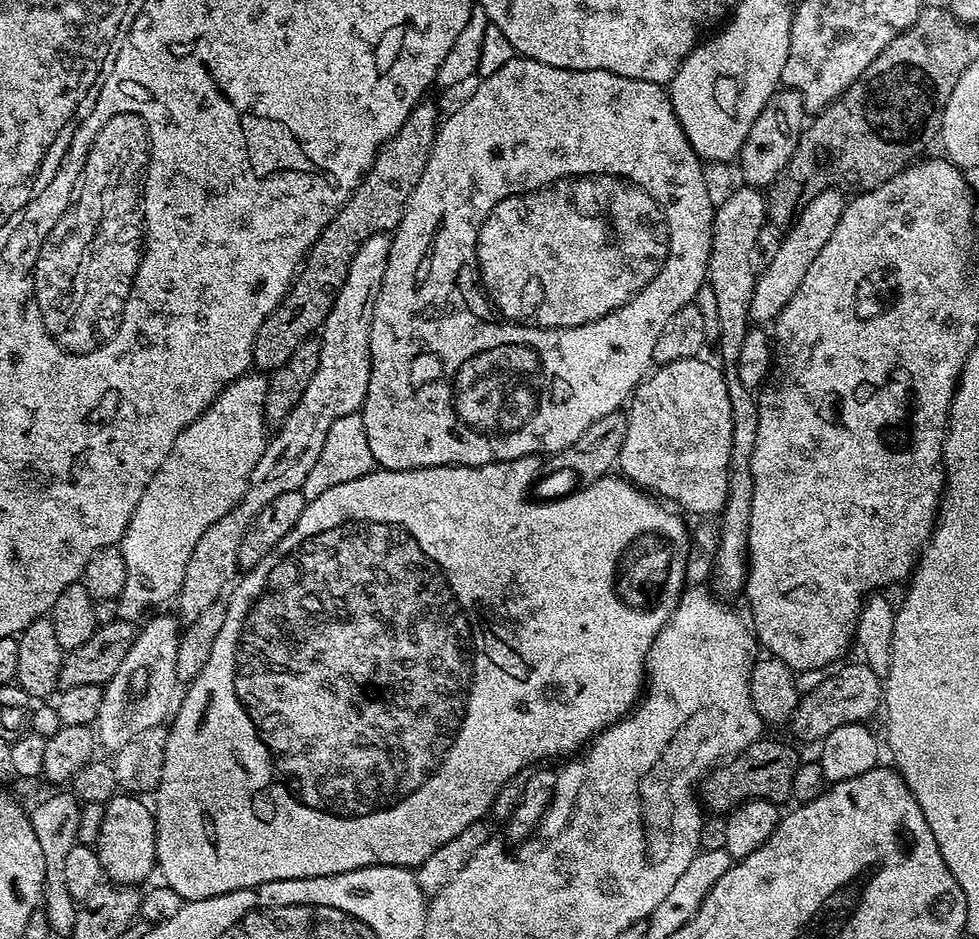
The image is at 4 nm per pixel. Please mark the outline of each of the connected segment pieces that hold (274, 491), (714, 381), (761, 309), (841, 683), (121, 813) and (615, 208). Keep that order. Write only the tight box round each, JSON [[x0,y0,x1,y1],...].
[[174,232,391,626],[618,359,731,514],[751,188,846,326],[788,662,883,742],[94,794,157,885],[472,170,672,332]]

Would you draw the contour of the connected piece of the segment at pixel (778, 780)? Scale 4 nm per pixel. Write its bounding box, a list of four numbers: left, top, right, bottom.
[702,738,802,814]

